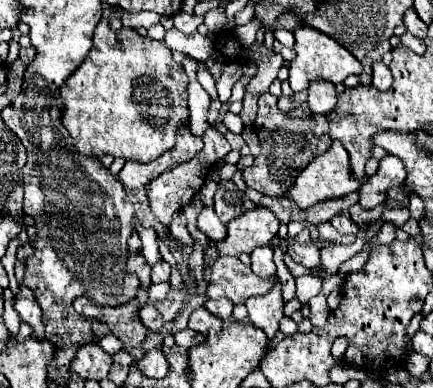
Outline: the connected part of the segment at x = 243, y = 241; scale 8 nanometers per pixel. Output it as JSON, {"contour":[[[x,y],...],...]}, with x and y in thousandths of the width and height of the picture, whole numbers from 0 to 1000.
{"contour":[[[596,531],[573,552],[536,567],[527,577],[527,608],[517,624],[503,624],[499,639],[508,655],[527,660],[554,660],[559,649],[577,655],[596,634],[619,634],[624,619],[642,603],[642,582],[647,567],[637,552],[610,531]]]}

